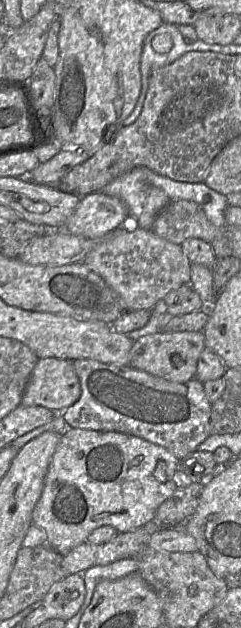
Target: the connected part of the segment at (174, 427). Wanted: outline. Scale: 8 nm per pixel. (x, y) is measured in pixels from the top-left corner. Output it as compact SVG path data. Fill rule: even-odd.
M76 359L73 366L80 381L81 395L73 405L61 412L67 428L137 436L165 447L179 460L196 451L198 445L211 435L212 404L206 397L203 383L197 379L174 383L130 366L106 364L93 359Z

